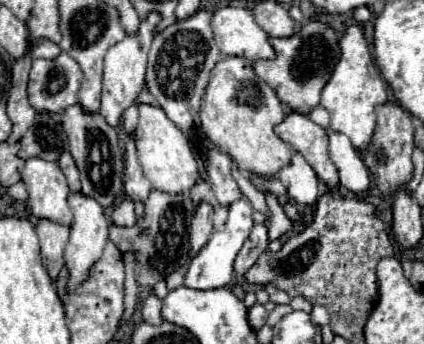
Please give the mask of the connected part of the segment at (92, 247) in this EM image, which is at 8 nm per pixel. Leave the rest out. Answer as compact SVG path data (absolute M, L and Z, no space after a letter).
M70 193L68 205L74 213L74 223L72 223L70 241L68 241L66 253L64 253L64 263L66 263L66 269L70 271L70 287L74 287L74 285L78 285L78 281L86 279L90 265L94 265L94 261L98 261L98 257L102 255L104 243L108 241L108 221L106 221L102 205L84 193Z

